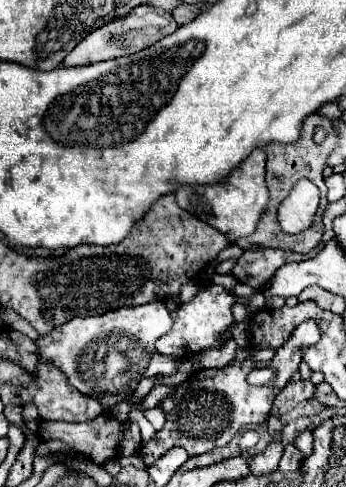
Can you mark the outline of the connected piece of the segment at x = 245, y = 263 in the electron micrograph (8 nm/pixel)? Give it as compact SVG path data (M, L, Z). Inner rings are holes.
M256 247L248 249L234 265L232 275L254 289L266 287L266 283L274 277L276 269L286 265L288 261L302 261L304 255L288 251L288 249L268 249L268 247Z

